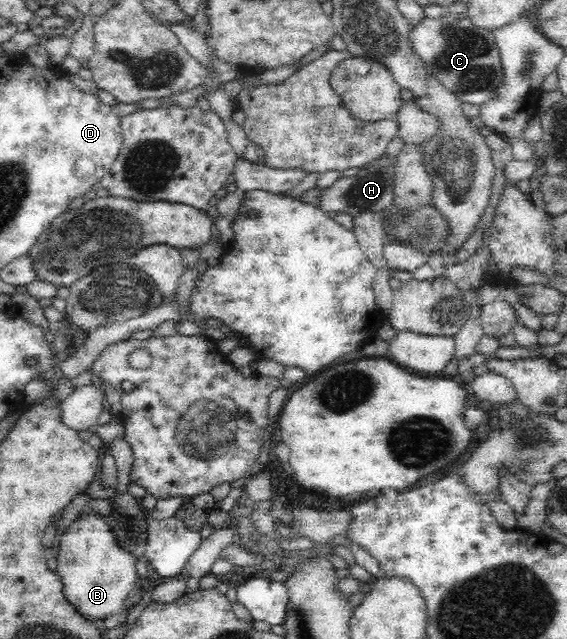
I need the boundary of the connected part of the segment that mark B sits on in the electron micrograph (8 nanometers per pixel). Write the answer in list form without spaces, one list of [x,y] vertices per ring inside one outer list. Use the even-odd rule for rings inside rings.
[[[81,512],[80,520],[66,530],[60,540],[57,575],[62,581],[65,599],[74,605],[88,621],[105,621],[124,609],[128,594],[140,579],[135,563],[137,559],[117,543],[109,526],[96,512]]]

